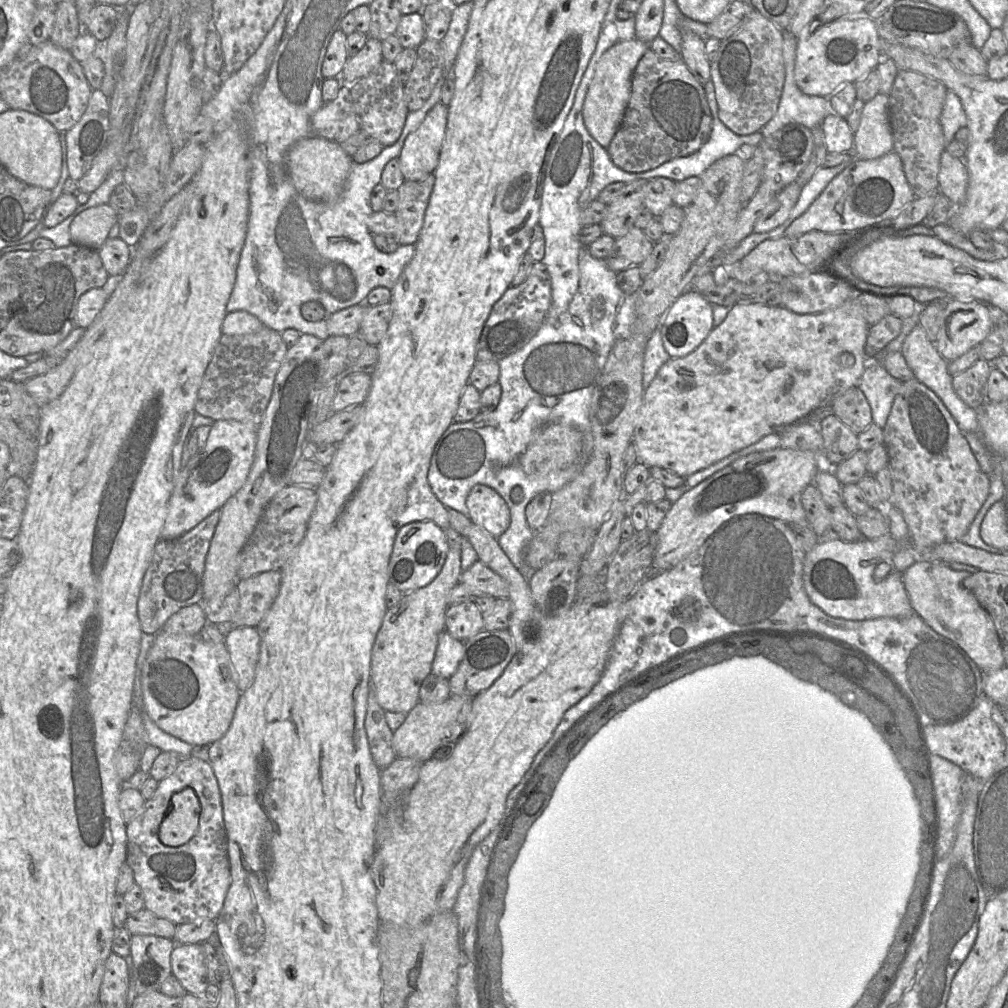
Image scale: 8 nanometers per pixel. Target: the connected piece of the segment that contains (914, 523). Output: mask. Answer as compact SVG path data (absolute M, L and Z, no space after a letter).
M915 377L902 382L894 398L883 427L882 443L887 449L887 466L892 479L892 493L887 505L901 511L914 549L926 550L944 542L959 542L988 496L989 476L981 470L966 438L941 399Z

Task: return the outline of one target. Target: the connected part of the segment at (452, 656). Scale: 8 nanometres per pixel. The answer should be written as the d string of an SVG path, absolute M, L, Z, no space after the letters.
M444 630L438 639L431 673L435 676L450 679L456 672L464 655L464 642L452 637Z

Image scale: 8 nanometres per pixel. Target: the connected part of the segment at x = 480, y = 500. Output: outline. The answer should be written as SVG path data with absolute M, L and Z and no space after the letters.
M474 486L466 499L471 521L484 528L495 538L510 525L510 510L504 499L489 486Z

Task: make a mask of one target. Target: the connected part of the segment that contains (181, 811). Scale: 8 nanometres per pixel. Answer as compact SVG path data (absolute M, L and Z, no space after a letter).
M192 788L174 793L159 828L160 841L168 846L187 843L198 828L200 812L200 802Z

